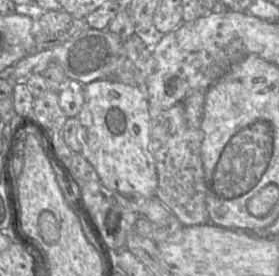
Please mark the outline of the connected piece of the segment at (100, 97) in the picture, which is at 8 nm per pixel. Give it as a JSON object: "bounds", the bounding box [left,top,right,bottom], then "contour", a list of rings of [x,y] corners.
{"bounds":[77,79,158,198],"contour":[[[109,79],[83,85],[84,104],[77,115],[81,154],[96,170],[101,183],[126,198],[152,197],[158,186],[155,159],[150,151],[151,116],[142,88]]]}

